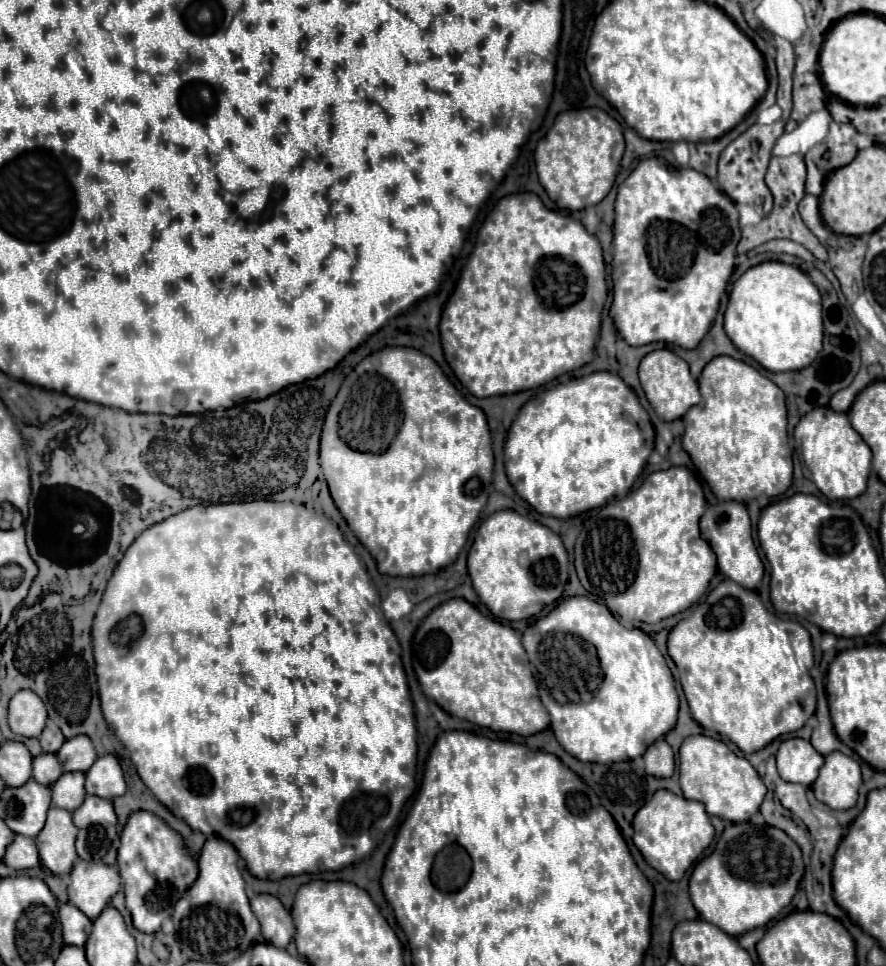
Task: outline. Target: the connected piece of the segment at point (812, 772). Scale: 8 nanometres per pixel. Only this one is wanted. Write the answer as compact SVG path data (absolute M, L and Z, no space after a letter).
M788 738L776 752L776 764L780 776L786 782L810 786L816 780L820 766L824 764L824 756L818 754L808 740Z

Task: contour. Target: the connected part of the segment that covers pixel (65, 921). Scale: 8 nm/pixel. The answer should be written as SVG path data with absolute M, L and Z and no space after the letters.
M60 904L60 922L62 922L64 942L72 946L84 946L92 930L92 920L86 914L82 914L76 906Z

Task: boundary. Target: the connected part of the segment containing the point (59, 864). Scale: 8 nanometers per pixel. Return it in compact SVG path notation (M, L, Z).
M52 806L44 830L36 836L36 846L42 864L54 874L68 874L76 860L76 826L72 824L72 814Z

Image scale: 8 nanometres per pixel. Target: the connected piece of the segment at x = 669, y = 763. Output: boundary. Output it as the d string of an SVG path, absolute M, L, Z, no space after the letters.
M664 738L656 740L646 752L644 752L644 764L646 772L656 778L668 778L674 774L674 754L672 748Z

